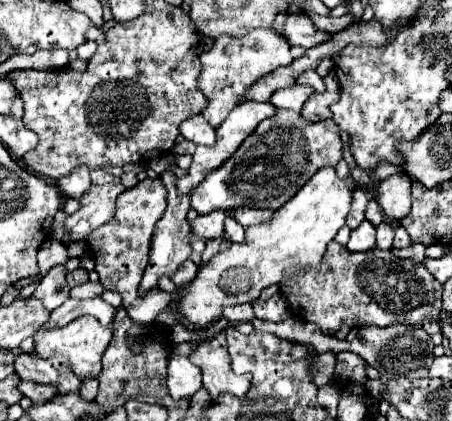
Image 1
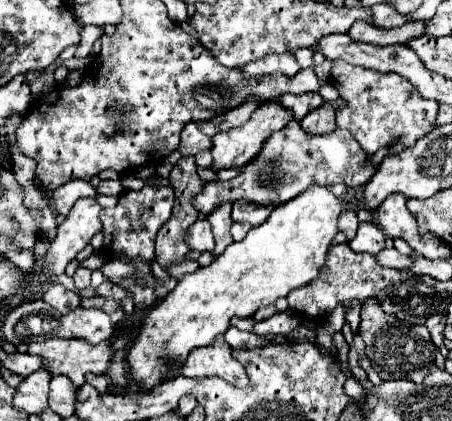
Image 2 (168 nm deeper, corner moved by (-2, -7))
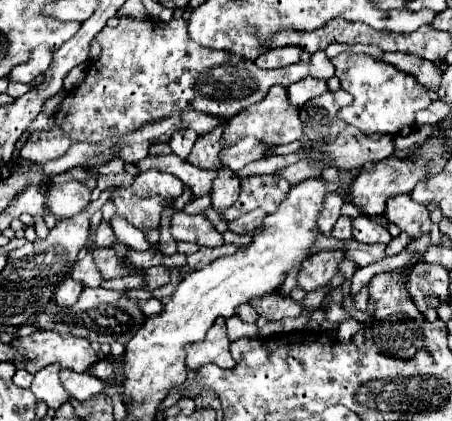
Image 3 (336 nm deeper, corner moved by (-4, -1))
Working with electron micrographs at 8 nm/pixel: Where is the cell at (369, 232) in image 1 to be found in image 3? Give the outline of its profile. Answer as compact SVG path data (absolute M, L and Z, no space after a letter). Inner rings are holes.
M358 216L352 220L354 226L354 238L358 242L366 242L366 244L388 244L392 240L388 228L378 220L378 218L370 218L370 216Z

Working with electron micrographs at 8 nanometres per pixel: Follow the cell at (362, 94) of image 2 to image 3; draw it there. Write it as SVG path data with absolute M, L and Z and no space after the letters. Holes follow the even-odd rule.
M342 52L332 58L332 64L342 88L354 96L354 102L338 112L338 118L348 126L362 130L364 134L398 134L402 126L414 126L416 112L426 110L432 104L428 92L416 86L414 78L408 78L408 74L400 74L400 70L388 66L386 62L368 58L368 54Z

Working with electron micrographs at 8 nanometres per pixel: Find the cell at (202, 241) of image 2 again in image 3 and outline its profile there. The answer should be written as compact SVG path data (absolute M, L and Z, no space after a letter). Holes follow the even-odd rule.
M178 210L172 218L172 236L174 240L194 242L198 246L222 246L222 234L214 228L214 224L204 214L186 214Z

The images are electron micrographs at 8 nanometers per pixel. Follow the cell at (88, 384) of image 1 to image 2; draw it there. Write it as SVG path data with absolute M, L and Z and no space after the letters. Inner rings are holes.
M88 374L88 376L86 376L86 382L88 382L90 386L94 386L100 394L104 394L106 388L108 388L108 376L106 376L106 374L100 374L100 376Z

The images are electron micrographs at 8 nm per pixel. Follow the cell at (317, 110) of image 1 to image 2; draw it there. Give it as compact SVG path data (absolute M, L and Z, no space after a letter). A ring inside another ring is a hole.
M324 102L320 108L316 108L314 112L310 112L308 116L304 116L304 120L300 122L300 126L310 132L310 134L326 134L326 132L332 132L336 128L336 122L334 122L334 116L336 116L336 108L332 102Z

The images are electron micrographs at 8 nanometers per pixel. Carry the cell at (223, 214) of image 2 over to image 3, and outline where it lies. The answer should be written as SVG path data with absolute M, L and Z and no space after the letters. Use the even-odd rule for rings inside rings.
M228 168L218 170L216 186L212 186L212 208L218 212L218 216L224 220L224 210L232 206L238 198L240 182L234 178L234 172Z

